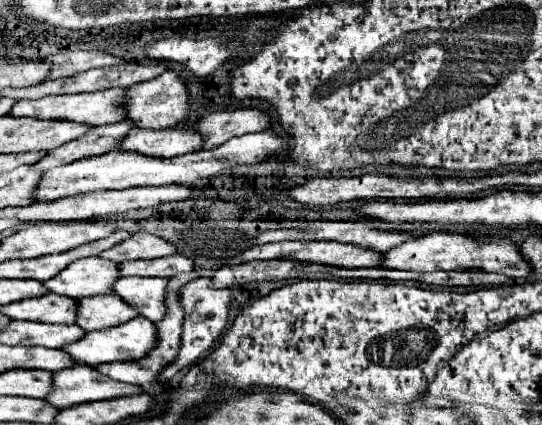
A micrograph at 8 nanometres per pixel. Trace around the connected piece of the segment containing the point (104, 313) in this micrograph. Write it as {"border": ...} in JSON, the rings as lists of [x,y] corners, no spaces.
{"border":[[[100,294],[78,300],[76,324],[90,332],[120,326],[136,316],[136,310],[132,310],[132,306],[128,306],[122,298],[116,298],[116,294]]]}

